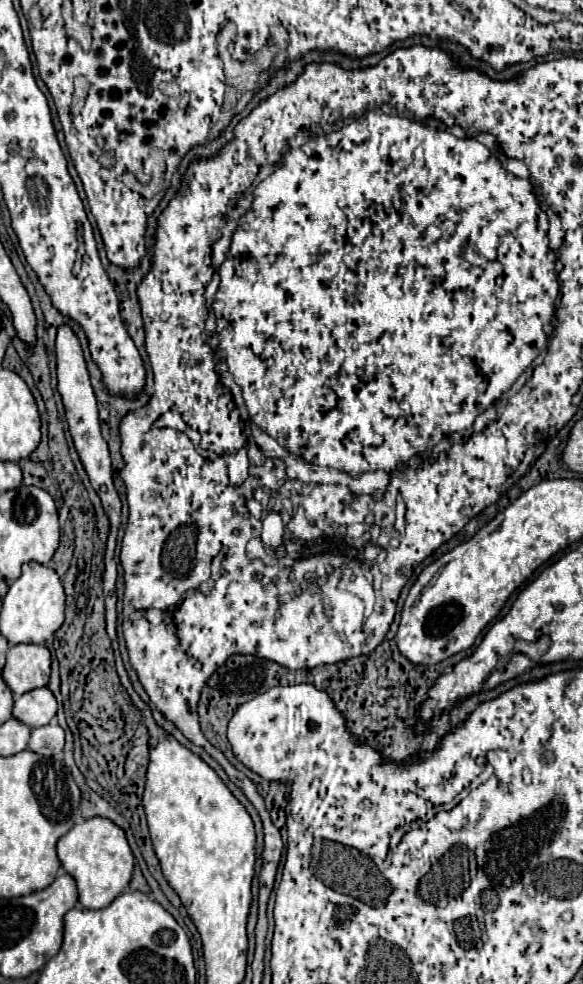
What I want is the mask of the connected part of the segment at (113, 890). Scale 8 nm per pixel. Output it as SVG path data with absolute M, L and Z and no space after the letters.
M90 818L76 824L68 834L58 840L58 858L66 874L76 880L78 902L88 910L106 908L130 882L134 870L134 856L126 842L124 830L120 830L108 818Z

